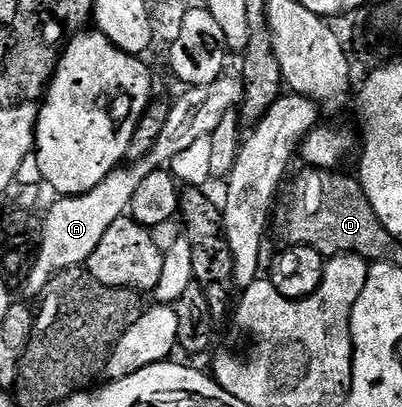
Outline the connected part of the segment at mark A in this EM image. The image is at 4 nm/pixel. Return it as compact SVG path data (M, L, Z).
M223 74L213 84L189 86L183 91L185 94L181 96L177 102L173 101L170 105L170 116L166 116L166 128L162 128L162 136L158 136L158 144L154 144L154 148L146 156L142 156L142 160L137 162L128 162L126 168L118 168L114 172L110 172L110 176L106 176L106 180L102 180L102 184L98 184L98 188L90 188L90 192L85 194L69 194L61 197L60 202L56 202L48 210L48 215L43 215L42 229L44 238L40 242L40 254L36 258L36 263L27 278L23 279L22 287L28 294L43 295L48 282L54 275L63 270L68 270L72 266L83 267L87 263L90 252L94 252L94 248L98 248L98 243L102 240L102 235L106 233L106 228L110 228L110 224L114 224L114 220L125 217L129 213L132 197L138 188L138 184L142 184L142 180L146 180L146 176L150 176L150 172L155 170L163 170L171 167L174 156L179 156L182 152L186 152L186 148L191 148L194 140L202 140L209 137L216 127L220 125L220 121L230 110L236 110L240 103L244 101L244 84L241 77Z

